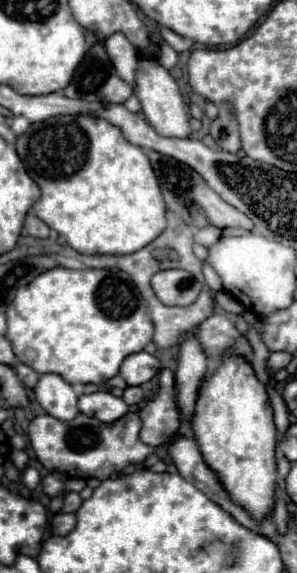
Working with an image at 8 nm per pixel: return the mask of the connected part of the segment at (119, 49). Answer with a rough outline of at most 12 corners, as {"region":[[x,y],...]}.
{"region":[[123,33],[105,39],[105,49],[119,73],[133,85],[137,49]]}

